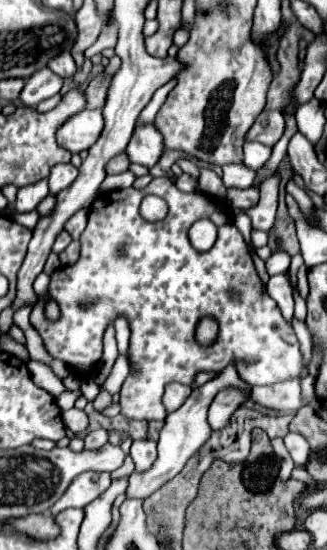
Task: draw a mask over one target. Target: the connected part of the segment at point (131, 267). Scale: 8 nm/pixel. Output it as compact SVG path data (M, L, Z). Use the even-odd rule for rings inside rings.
M153 178L145 190L125 188L113 190L97 196L89 210L87 228L81 234L81 256L71 266L61 266L51 274L49 290L45 296L37 298L31 312L31 326L43 338L47 352L73 368L81 378L91 378L103 358L103 335L115 316L127 316L131 324L129 340L129 360L133 370L120 390L121 414L137 420L164 421L167 412L162 403L165 386L169 382L179 382L193 386L199 372L223 370L231 360L237 360L239 376L251 386L271 386L283 380L301 378L305 370L305 360L299 348L299 340L293 332L291 322L287 322L277 304L261 294L261 278L253 266L253 258L241 232L235 228L227 212L219 212L203 194L185 194L175 186L175 180ZM145 194L161 196L169 204L169 214L161 222L147 222L139 214L139 204ZM209 218L219 228L217 242L211 250L199 252L189 242L189 228L195 220ZM229 290L237 292L237 298L229 296ZM47 302L57 302L61 315L57 320L49 320L45 314ZM201 316L215 316L219 322L219 338L213 346L203 348L195 342L195 324Z

